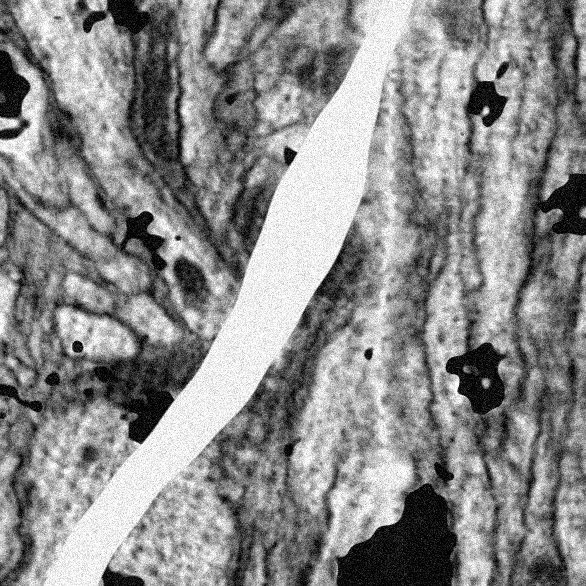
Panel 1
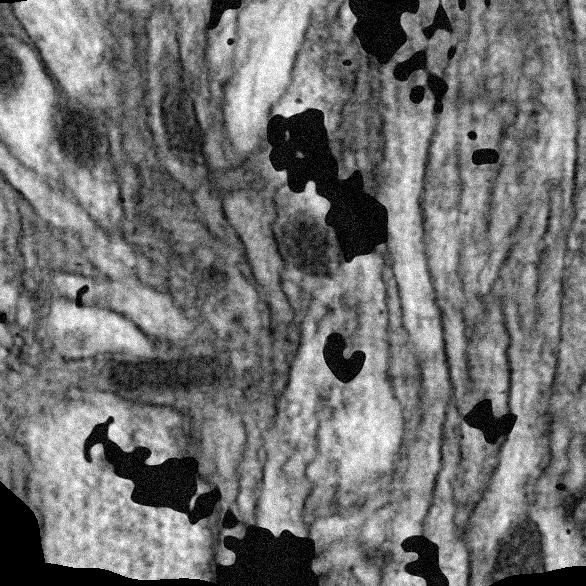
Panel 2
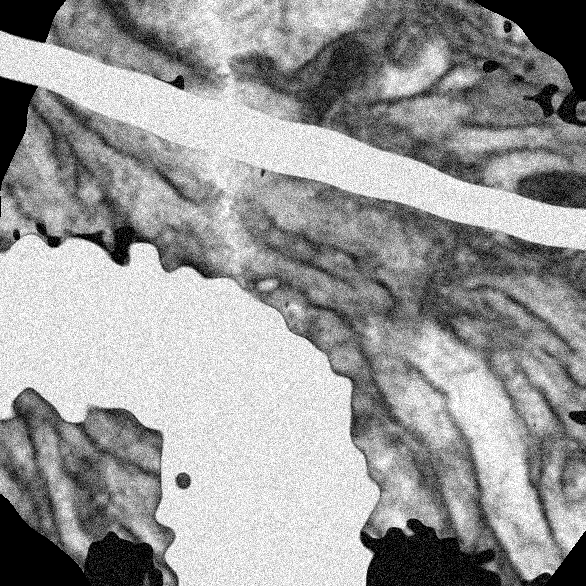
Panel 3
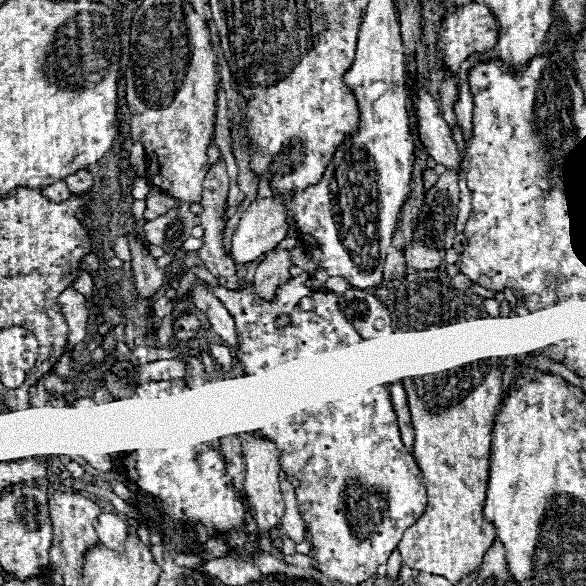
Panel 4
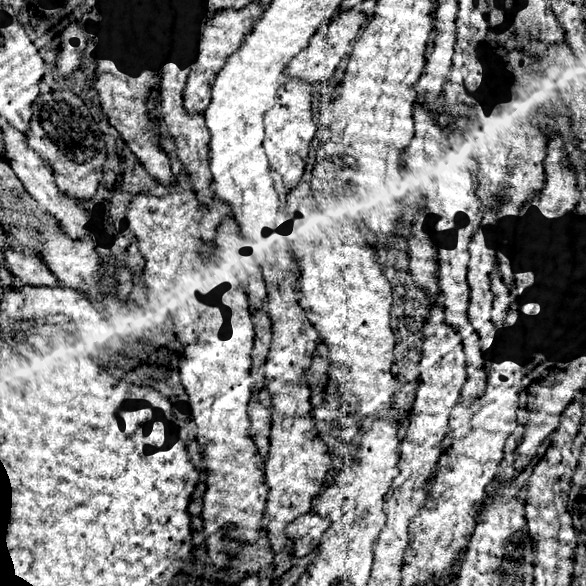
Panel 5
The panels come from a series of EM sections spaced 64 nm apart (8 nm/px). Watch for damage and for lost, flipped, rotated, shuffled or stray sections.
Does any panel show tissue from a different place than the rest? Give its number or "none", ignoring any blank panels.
4

